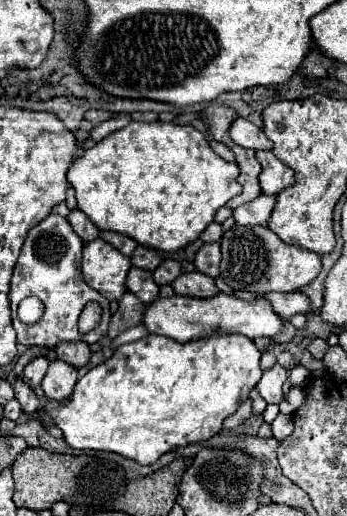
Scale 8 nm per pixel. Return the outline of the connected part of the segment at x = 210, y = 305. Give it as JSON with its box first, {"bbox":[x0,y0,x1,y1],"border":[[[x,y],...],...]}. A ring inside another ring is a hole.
{"bbox":[142,293,286,343],"border":[[[218,293],[218,295],[206,297],[206,299],[184,297],[184,295],[156,299],[146,307],[144,317],[142,317],[142,325],[148,329],[148,333],[166,335],[180,343],[196,339],[196,337],[206,337],[216,329],[222,329],[228,333],[242,333],[250,339],[256,339],[256,337],[274,339],[282,333],[284,321],[286,319],[274,311],[272,303],[266,297],[256,297],[254,301],[244,301],[234,295],[226,295],[226,293]]]}

